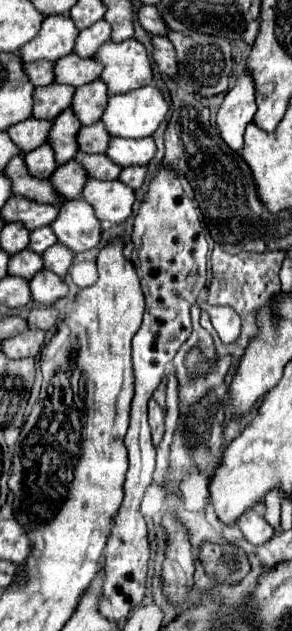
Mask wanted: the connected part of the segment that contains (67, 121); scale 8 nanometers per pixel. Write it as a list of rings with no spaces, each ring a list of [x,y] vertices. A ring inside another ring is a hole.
[[[67,108],[65,112],[61,112],[51,122],[51,130],[49,130],[47,142],[51,144],[51,148],[55,152],[57,164],[65,164],[65,162],[69,162],[75,156],[75,152],[77,152],[75,134],[77,134],[79,128],[81,128],[81,124],[75,118],[75,114],[73,114],[71,108]]]

